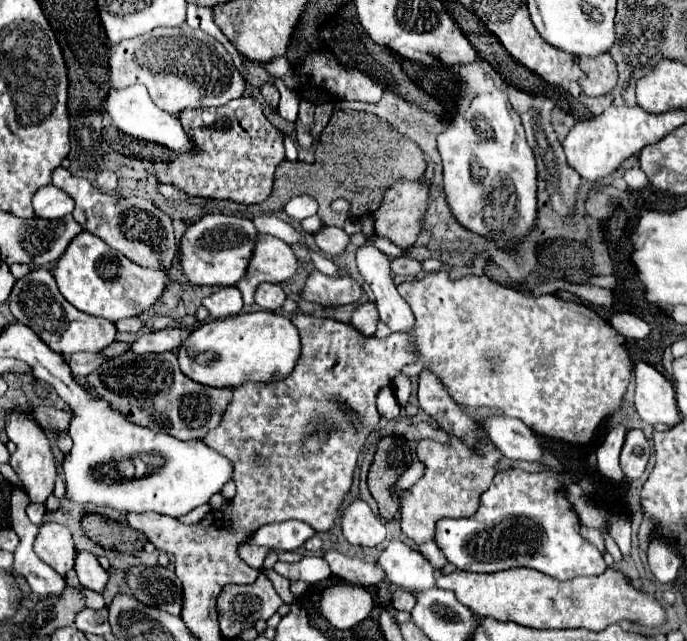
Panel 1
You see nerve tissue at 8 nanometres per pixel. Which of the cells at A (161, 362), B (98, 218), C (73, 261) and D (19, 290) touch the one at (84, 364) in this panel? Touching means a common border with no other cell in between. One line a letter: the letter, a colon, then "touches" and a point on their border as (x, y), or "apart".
A: touches (93, 370)
B: apart
C: apart
D: touches (84, 351)

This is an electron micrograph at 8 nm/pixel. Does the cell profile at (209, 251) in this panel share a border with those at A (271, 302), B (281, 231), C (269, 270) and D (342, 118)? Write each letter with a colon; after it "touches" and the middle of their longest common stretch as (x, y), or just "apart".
A: apart
B: touches (253, 224)
C: touches (249, 258)
D: touches (240, 214)

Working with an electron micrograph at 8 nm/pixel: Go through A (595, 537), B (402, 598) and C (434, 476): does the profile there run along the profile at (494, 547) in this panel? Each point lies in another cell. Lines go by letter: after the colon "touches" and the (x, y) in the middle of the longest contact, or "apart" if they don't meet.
A: touches (588, 541)
B: apart
C: touches (465, 516)

